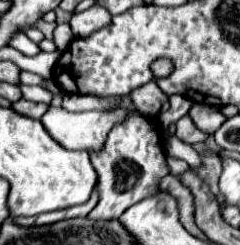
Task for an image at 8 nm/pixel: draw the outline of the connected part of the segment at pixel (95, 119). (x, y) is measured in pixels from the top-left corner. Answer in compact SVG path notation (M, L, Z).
M49 105L39 121L63 147L97 151L103 147L111 127L115 127L115 123L123 123L127 117L129 109L115 109L109 113L69 113L61 107Z

